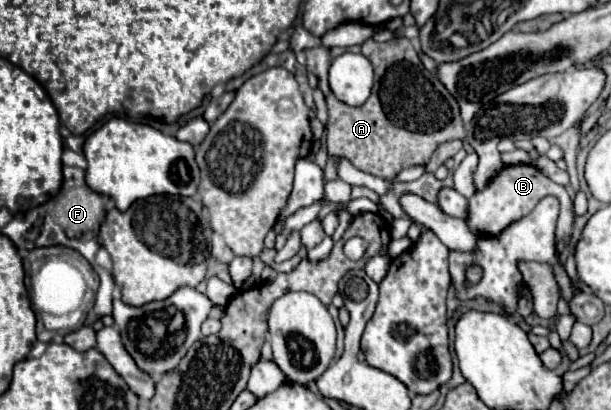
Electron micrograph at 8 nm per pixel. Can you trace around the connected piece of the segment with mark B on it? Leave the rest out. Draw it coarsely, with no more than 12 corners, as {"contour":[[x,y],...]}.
{"contour":[[504,166],[470,200],[468,226],[496,236],[546,195],[560,200],[558,252],[572,200],[536,166]]}

